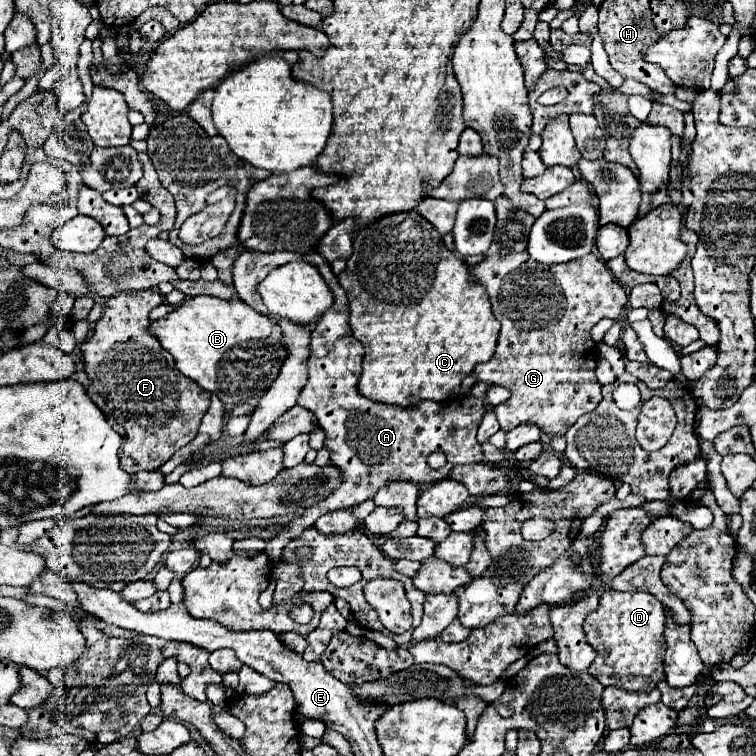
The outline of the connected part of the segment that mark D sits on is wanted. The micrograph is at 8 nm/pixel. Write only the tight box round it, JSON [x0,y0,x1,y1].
[583,592,665,692]

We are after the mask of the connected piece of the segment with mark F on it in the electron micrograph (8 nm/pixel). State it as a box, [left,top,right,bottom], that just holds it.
[81,290,209,474]

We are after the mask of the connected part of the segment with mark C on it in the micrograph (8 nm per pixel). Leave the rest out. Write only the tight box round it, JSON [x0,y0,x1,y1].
[339,210,499,406]

